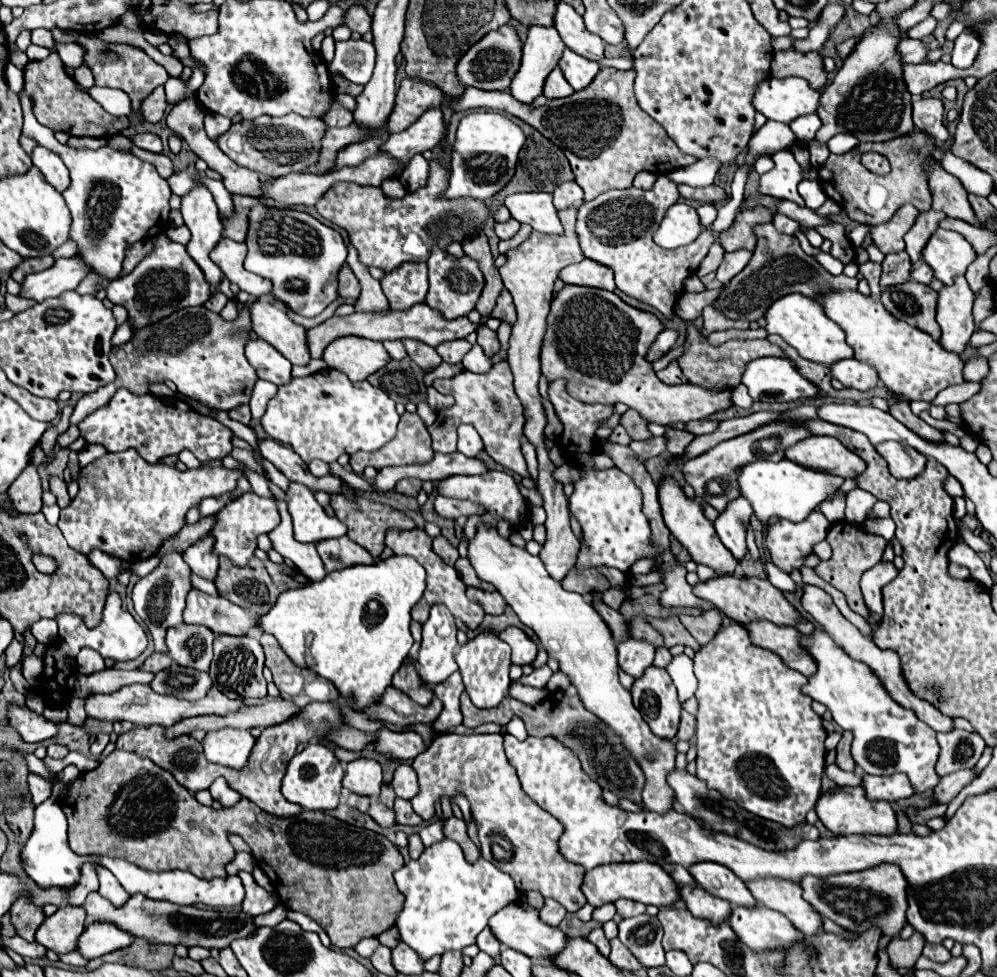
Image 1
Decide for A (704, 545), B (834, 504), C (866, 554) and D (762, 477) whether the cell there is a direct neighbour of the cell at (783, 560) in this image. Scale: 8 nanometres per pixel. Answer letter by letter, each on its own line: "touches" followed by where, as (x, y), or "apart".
A: apart
B: touches (824, 515)
C: touches (828, 530)
D: touches (798, 521)

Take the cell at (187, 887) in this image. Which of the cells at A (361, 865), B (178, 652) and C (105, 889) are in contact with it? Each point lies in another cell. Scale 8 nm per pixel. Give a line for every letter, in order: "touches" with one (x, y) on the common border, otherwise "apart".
A: touches (162, 871)
B: apart
C: touches (114, 876)

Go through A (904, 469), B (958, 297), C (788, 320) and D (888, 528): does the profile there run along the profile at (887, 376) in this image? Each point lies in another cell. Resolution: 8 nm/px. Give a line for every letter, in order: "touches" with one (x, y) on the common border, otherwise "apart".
A: apart
B: touches (947, 349)
C: touches (838, 325)
D: apart

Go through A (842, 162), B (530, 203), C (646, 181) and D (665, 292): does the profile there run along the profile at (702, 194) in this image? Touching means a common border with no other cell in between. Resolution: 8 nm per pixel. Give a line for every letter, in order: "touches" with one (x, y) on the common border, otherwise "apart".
A: apart
B: apart
C: apart
D: touches (678, 191)

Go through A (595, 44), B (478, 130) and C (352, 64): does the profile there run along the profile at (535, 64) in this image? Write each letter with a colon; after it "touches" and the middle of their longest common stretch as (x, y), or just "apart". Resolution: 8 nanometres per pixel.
A: touches (559, 35)
B: apart
C: apart

